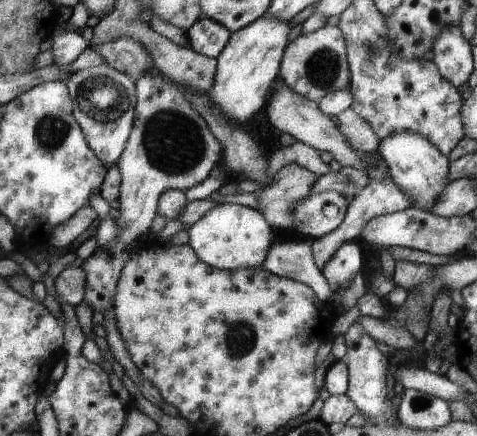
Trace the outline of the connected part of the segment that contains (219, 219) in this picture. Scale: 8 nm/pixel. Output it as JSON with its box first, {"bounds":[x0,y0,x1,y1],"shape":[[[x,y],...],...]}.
{"bounds":[188,203,274,270],"shape":[[[216,203],[198,222],[188,228],[188,244],[193,247],[202,262],[214,268],[238,270],[256,268],[266,260],[268,250],[274,244],[274,232],[260,211],[230,203]]]}

